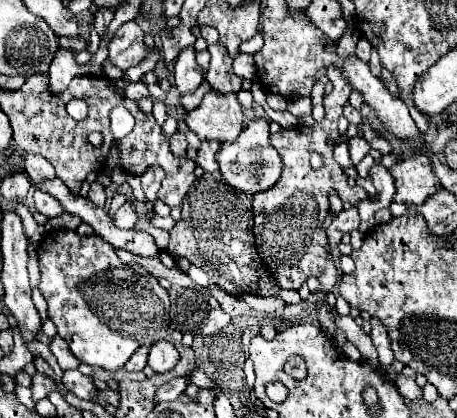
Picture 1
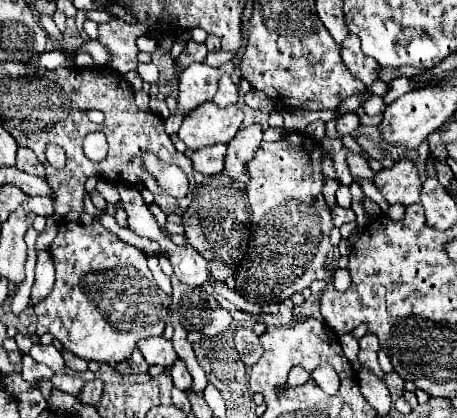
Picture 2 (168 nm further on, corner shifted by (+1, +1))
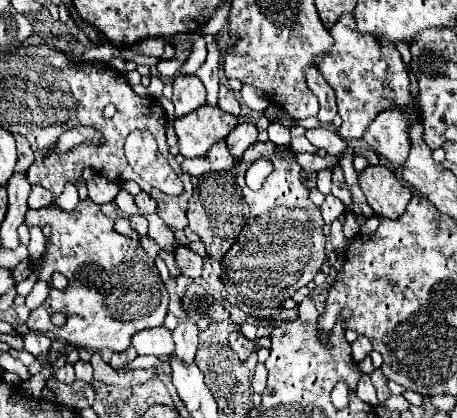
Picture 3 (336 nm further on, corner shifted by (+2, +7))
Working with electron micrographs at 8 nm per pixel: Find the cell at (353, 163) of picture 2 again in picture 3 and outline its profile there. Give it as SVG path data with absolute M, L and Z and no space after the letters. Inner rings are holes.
M318 126L312 130L306 130L306 138L312 146L326 150L332 156L340 156L344 152L344 148L348 146L334 130L326 128L326 126Z

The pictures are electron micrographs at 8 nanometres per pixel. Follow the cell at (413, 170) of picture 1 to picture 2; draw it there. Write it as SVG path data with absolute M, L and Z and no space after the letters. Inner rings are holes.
M397 160L391 168L383 168L381 172L377 172L373 184L389 204L401 202L403 206L409 206L419 202L423 182L415 162Z

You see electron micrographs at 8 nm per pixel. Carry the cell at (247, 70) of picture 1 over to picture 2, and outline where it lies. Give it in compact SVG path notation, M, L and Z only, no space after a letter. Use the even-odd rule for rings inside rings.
M232 61L218 68L207 66L207 64L189 64L179 78L179 110L175 116L169 116L165 120L165 132L177 134L183 116L189 110L197 108L199 104L213 98L219 78L224 75L232 78L236 72L237 66Z

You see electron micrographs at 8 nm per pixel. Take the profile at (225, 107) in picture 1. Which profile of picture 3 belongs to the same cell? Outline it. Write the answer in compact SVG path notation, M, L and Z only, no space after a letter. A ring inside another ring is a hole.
M204 106L188 116L176 118L174 130L180 154L184 158L204 156L218 140L224 140L236 124L236 116L222 112L218 106Z

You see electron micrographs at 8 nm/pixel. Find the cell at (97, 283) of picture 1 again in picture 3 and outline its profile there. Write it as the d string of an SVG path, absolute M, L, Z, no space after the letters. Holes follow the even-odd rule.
M80 200L72 212L66 212L56 204L50 204L48 208L40 208L40 210L29 209L26 213L25 223L29 227L50 226L52 228L46 254L40 262L38 280L44 280L50 284L54 272L60 272L68 278L68 286L64 290L56 290L50 286L50 294L46 296L46 300L36 310L30 312L30 318L26 322L30 330L42 332L42 334L52 332L60 340L64 340L72 346L80 346L80 348L90 348L90 350L110 348L114 352L124 352L126 348L130 348L130 340L136 332L140 332L144 328L162 326L166 312L168 312L168 292L166 292L164 282L160 280L160 274L154 266L154 258L150 258L146 254L146 250L140 246L138 240L118 234L114 230L114 220L104 216L100 212L98 204L94 204L92 200ZM54 312L64 312L68 316L68 322L64 328L56 328L52 324L50 316Z

